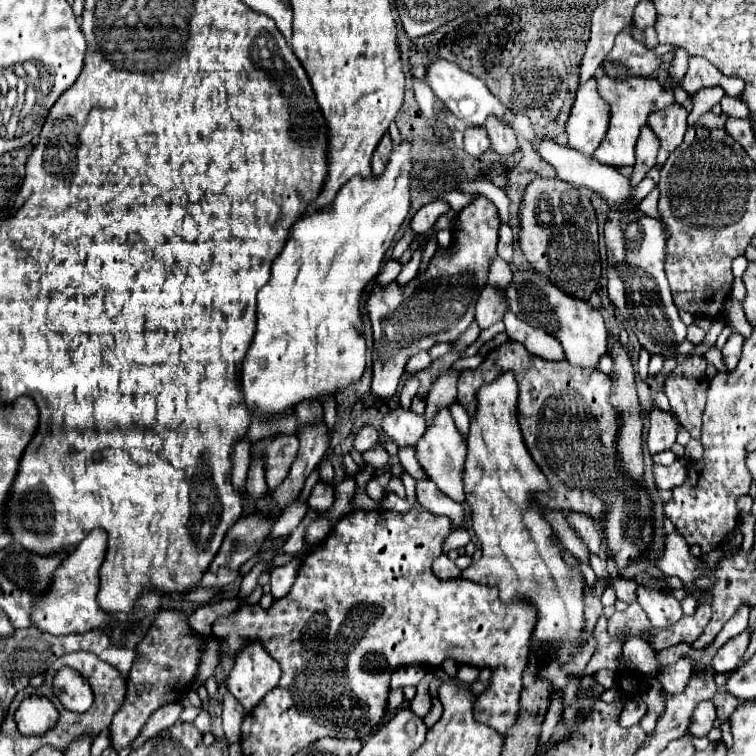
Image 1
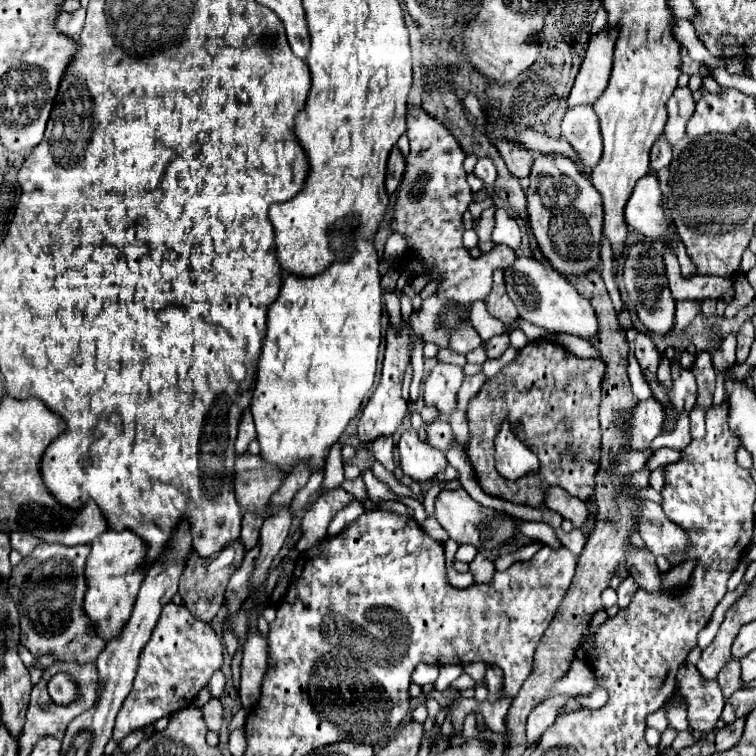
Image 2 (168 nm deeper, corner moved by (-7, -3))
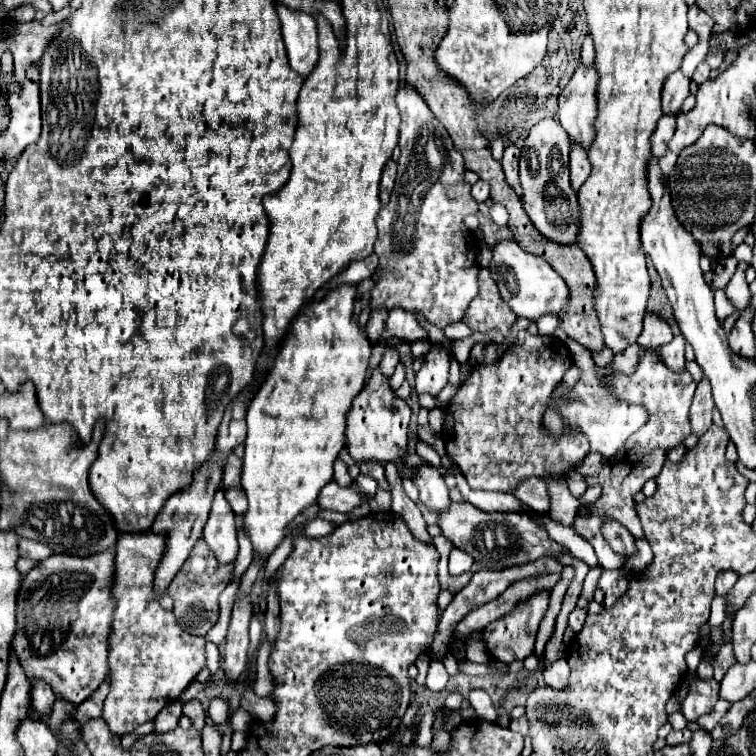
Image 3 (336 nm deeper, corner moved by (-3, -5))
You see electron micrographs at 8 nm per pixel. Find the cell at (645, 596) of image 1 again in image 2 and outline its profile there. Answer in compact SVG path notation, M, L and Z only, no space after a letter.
M630 550L628 554L628 570L630 576L636 580L640 588L652 594L660 594L662 590L662 576L656 566L656 558L646 550Z

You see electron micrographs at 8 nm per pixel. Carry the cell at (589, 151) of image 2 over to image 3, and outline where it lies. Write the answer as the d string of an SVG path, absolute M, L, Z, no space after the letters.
M572 146L570 152L570 180L572 180L572 190L580 190L580 186L586 182L590 174L590 162L588 154L580 146Z

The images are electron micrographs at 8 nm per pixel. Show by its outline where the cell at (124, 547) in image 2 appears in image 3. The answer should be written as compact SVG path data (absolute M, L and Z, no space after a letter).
M152 530L144 532L126 532L118 538L116 544L116 572L114 572L114 598L116 598L116 612L114 612L114 626L110 636L110 692L104 700L102 718L108 722L114 734L130 734L140 724L152 720L164 706L174 702L186 686L196 678L196 674L206 666L204 656L204 638L192 636L180 628L174 614L160 608L158 594L152 586L154 572L164 556L166 538L164 534L156 534Z

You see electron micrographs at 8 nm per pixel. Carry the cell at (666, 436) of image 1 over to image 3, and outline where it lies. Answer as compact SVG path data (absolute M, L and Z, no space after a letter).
M568 338L564 344L568 348L570 358L580 368L580 380L576 382L576 386L572 390L558 386L552 392L548 406L552 406L556 412L560 412L560 416L564 418L564 422L568 424L568 428L572 432L580 432L588 438L590 452L600 452L604 458L612 458L618 450L624 448L624 442L628 440L628 436L646 424L648 412L644 410L644 406L636 406L636 404L628 404L628 402L616 402L612 398L610 388L602 386L604 378L596 376L598 366L590 358L590 350L586 350L584 346L580 346L572 338Z

